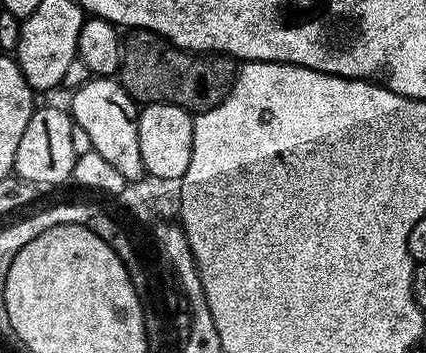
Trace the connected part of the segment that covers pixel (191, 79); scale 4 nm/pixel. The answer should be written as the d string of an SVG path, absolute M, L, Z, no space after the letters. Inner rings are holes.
M138 29L128 35L130 37L126 36L123 41L119 80L130 97L142 106L174 105L185 109L190 115L205 113L229 94L234 81L237 80L238 62L223 53L191 53L187 49L170 45L164 37L157 33L150 33L147 29Z

